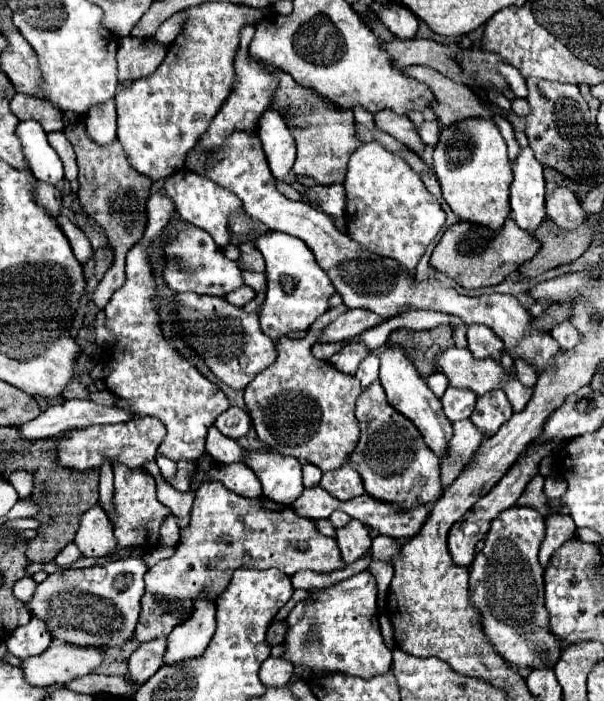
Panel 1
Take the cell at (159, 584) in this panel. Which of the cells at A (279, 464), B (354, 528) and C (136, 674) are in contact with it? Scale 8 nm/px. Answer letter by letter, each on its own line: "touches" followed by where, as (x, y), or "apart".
A: touches (275, 501)
B: touches (340, 551)
C: touches (153, 639)

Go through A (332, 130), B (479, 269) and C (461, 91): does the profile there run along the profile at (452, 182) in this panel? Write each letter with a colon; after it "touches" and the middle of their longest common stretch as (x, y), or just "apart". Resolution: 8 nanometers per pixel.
A: apart
B: touches (485, 224)
C: touches (464, 118)

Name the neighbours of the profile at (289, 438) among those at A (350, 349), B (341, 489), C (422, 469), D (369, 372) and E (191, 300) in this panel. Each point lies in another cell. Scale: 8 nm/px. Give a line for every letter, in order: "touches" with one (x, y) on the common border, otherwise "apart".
A: touches (340, 370)
B: touches (335, 468)
C: touches (358, 425)
D: touches (359, 380)
E: touches (267, 367)

